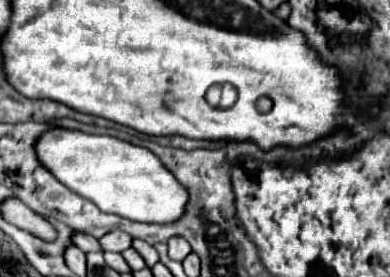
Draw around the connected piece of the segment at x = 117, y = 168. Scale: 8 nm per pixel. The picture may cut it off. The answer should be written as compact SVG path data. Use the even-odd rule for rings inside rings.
M50 128L34 144L40 164L54 174L58 182L78 196L94 202L102 212L118 214L128 220L168 224L182 216L186 190L146 148L134 146L114 136L86 134L68 128Z

